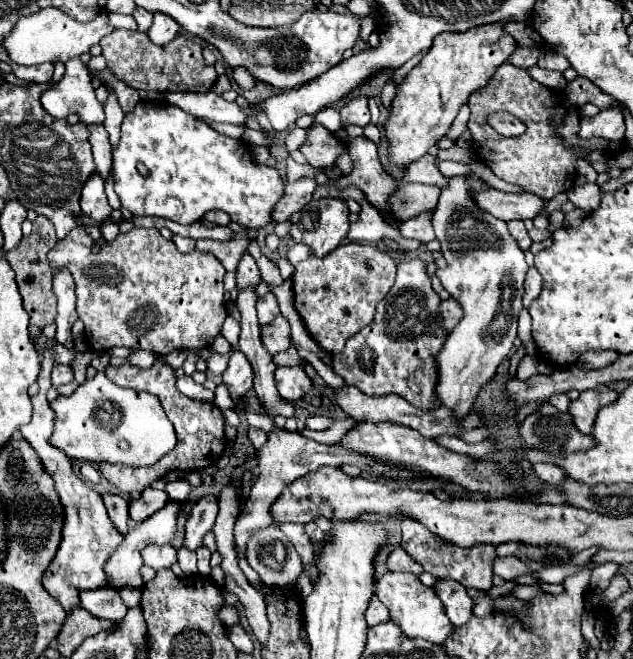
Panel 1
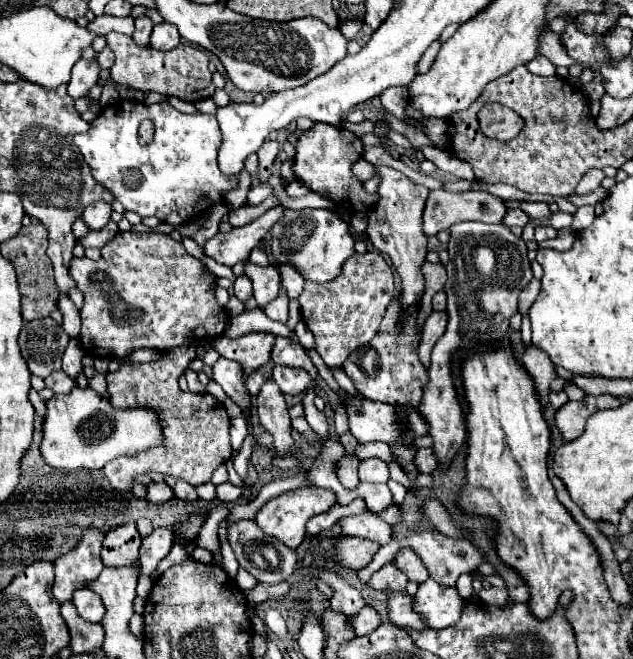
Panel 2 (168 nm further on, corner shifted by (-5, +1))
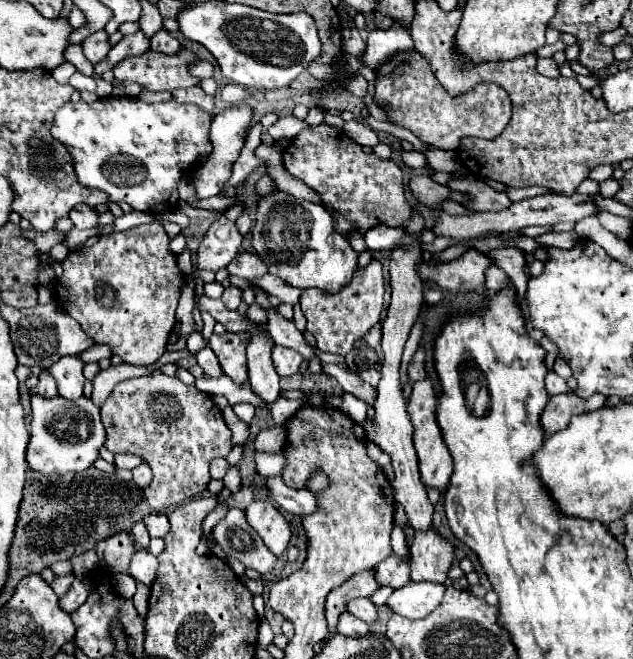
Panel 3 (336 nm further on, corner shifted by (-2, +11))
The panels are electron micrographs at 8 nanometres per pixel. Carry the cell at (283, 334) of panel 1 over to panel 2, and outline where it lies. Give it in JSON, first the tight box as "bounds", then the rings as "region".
{"bounds":[213,333,273,375],"region":[[[247,333],[241,339],[229,339],[225,335],[219,335],[219,339],[215,339],[213,343],[213,349],[217,349],[219,355],[227,359],[239,361],[245,369],[245,375],[251,375],[259,365],[271,359],[273,345],[273,333]]]}

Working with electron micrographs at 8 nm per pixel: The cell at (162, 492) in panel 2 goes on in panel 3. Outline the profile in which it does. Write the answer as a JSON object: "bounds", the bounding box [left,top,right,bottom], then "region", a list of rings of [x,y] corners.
{"bounds":[132,463,152,489],"region":[[[140,463],[138,467],[132,469],[132,479],[134,479],[134,483],[136,483],[140,489],[144,489],[144,485],[148,485],[150,475],[152,475],[152,471],[150,471],[148,465],[144,465],[144,463]]]}

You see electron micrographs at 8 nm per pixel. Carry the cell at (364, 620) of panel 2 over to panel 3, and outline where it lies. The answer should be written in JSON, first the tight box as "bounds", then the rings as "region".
{"bounds":[338,613,370,637],"region":[[[344,613],[344,617],[340,617],[338,633],[344,633],[346,637],[364,637],[368,631],[370,631],[370,627],[364,625],[364,621],[356,621],[356,617],[352,617],[352,613]]]}

